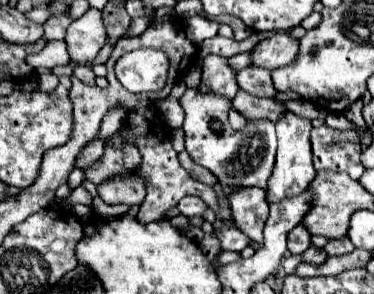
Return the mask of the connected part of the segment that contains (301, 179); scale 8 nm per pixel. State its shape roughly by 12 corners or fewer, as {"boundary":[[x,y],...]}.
{"boundary":[[287,112],[267,202],[297,196],[315,178],[311,122]]}

